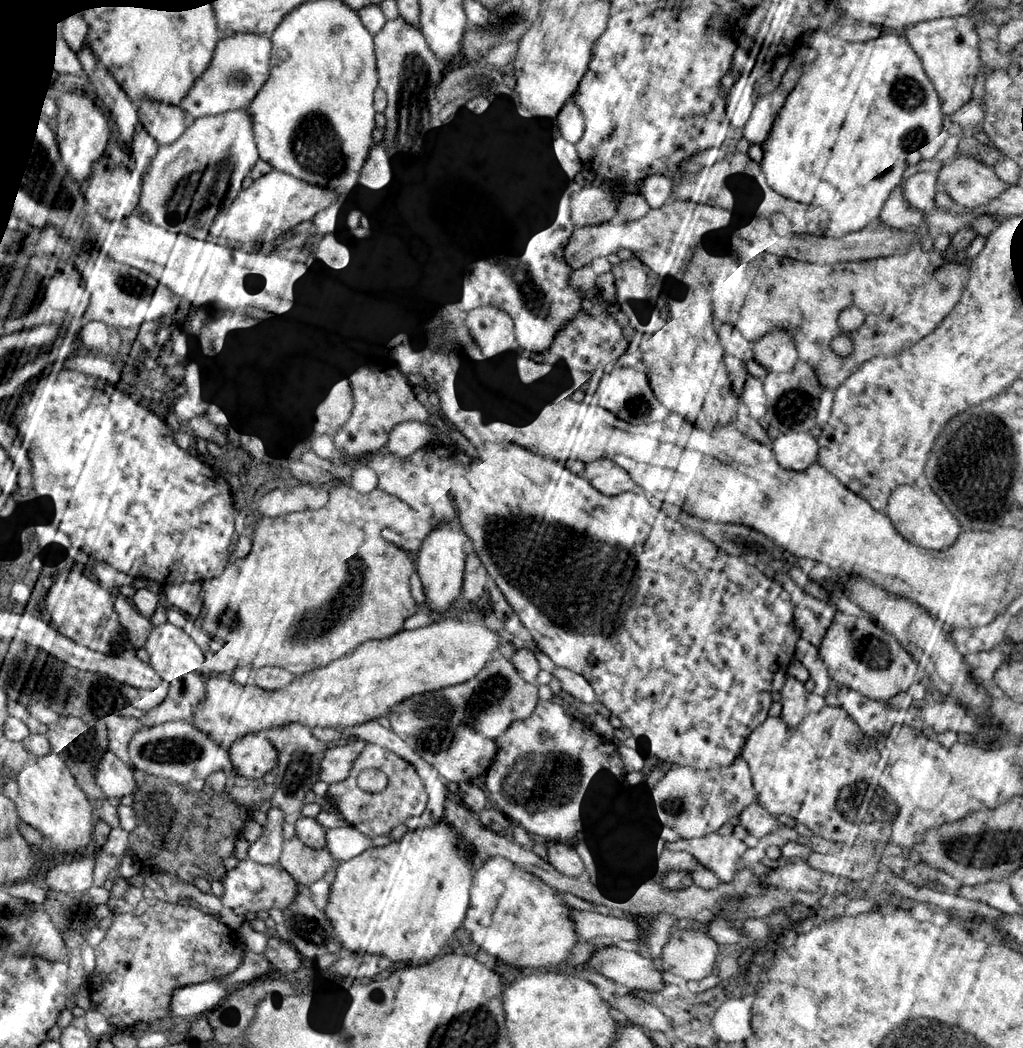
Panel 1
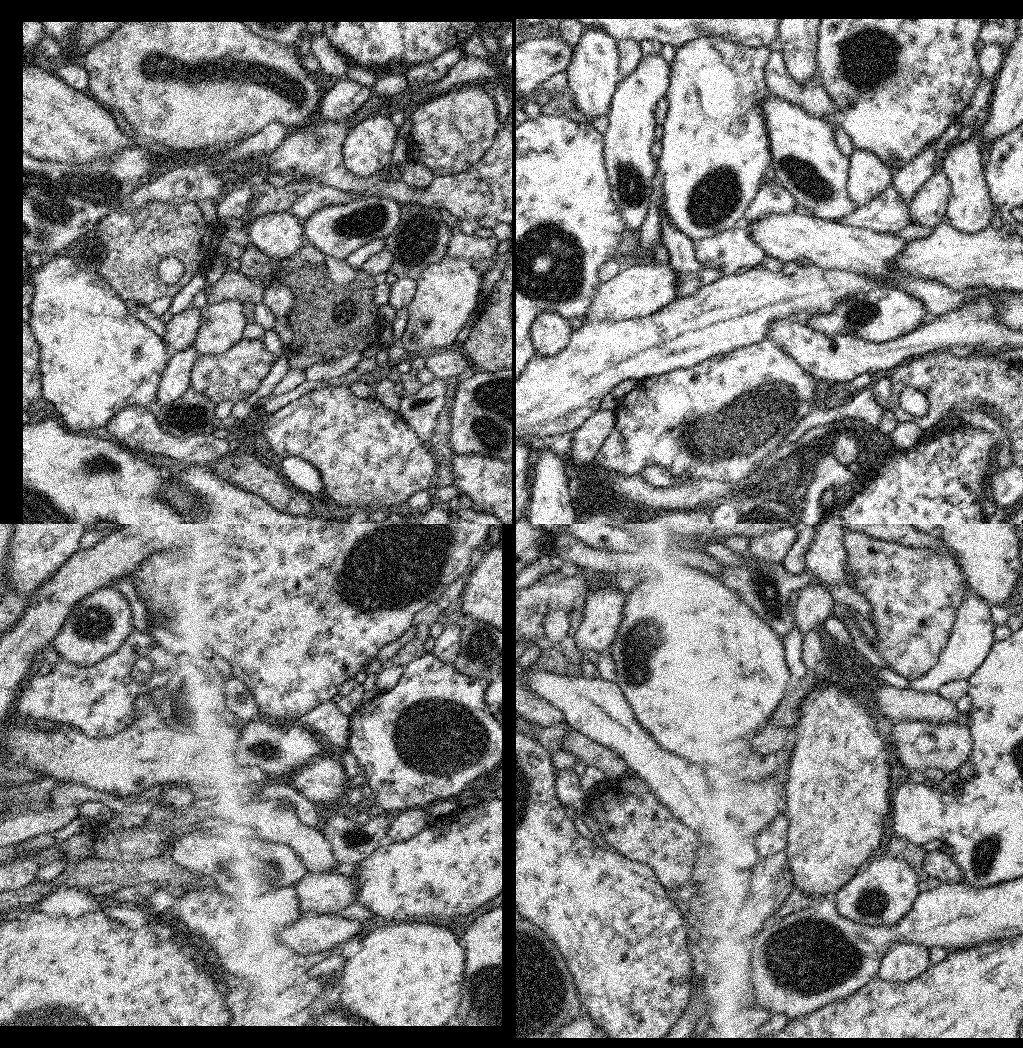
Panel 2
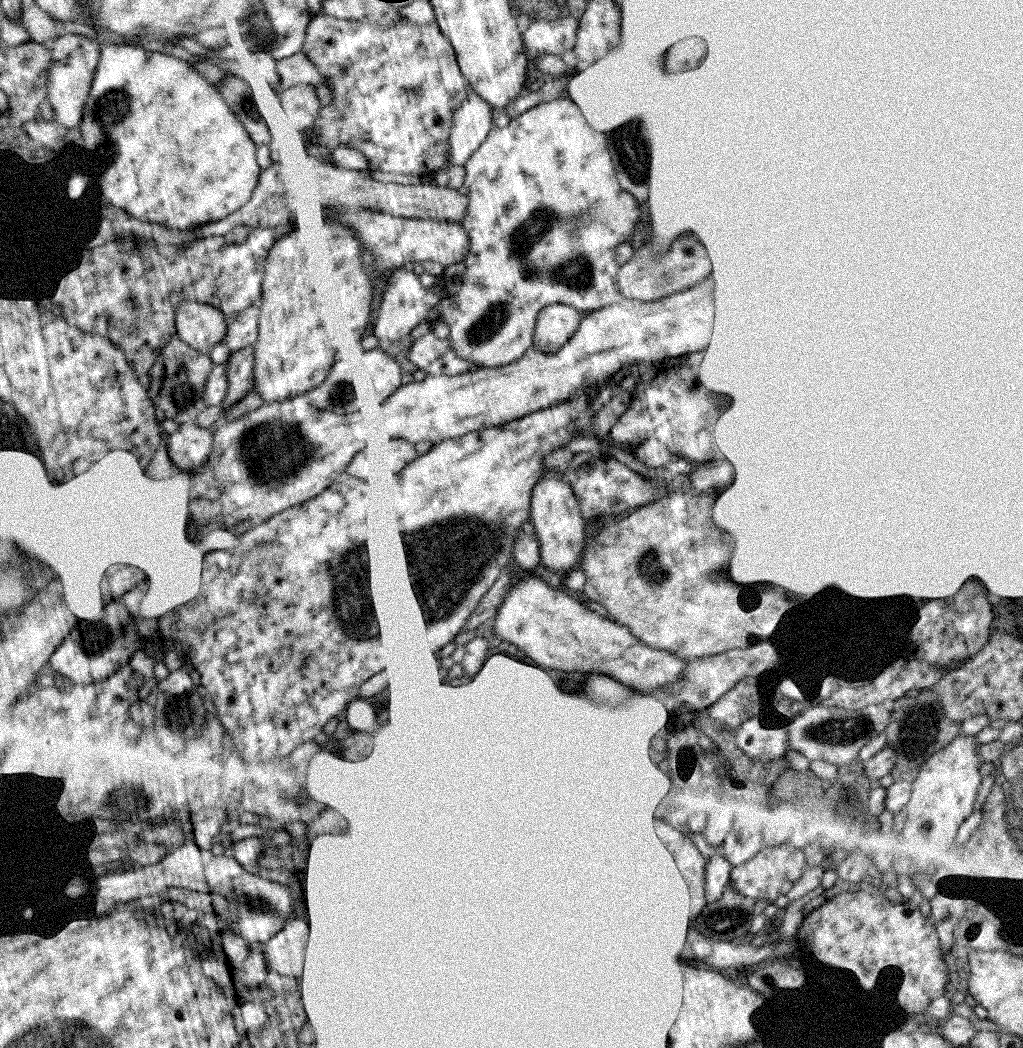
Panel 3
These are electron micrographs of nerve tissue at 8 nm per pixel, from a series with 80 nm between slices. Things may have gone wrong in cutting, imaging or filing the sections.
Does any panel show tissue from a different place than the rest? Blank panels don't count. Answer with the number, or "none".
none

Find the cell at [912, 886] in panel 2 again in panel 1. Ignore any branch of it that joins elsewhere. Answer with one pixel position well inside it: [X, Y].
[623, 392]

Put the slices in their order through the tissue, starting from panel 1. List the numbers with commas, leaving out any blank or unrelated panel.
1, 3, 2

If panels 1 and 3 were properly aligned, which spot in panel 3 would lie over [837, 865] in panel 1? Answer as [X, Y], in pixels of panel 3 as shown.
[162, 860]

